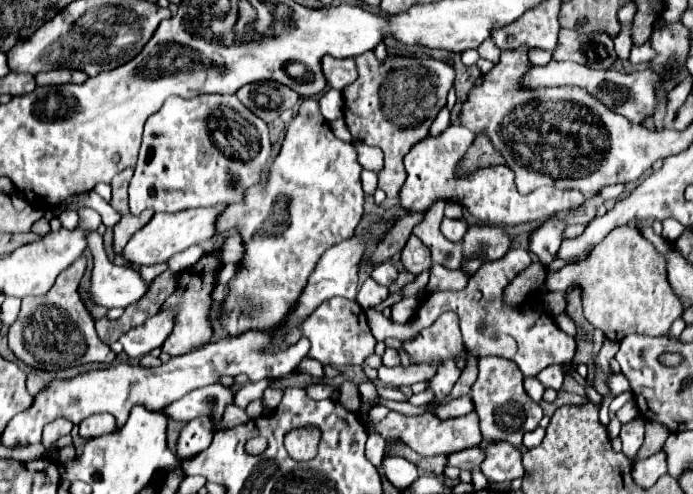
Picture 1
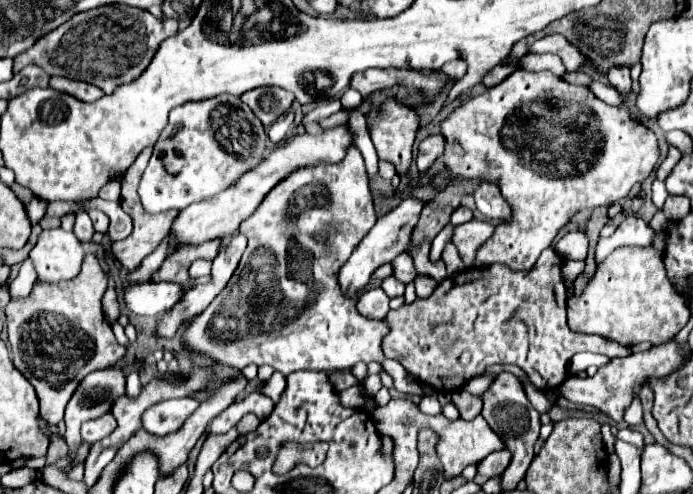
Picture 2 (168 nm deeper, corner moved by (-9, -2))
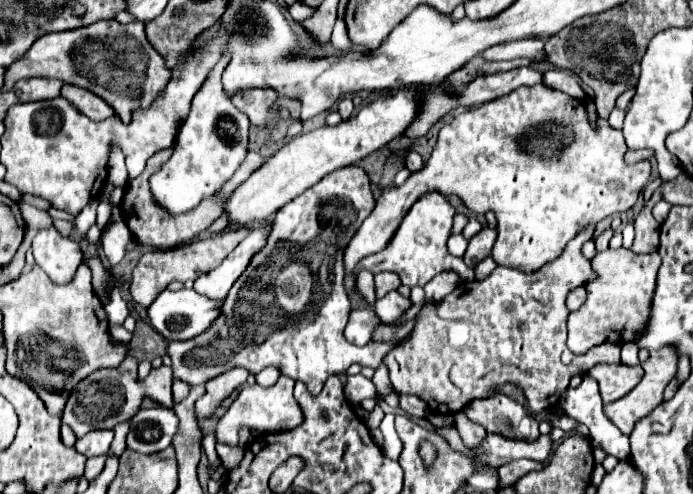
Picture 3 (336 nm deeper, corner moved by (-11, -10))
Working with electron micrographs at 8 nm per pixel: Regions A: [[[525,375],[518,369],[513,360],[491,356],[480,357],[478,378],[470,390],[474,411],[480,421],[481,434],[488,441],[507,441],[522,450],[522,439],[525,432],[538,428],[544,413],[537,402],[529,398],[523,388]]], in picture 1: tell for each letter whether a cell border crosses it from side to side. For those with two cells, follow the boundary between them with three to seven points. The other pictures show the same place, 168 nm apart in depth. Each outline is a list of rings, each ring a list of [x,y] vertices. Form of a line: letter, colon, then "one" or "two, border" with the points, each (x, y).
A: one

